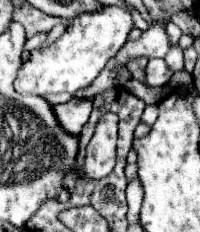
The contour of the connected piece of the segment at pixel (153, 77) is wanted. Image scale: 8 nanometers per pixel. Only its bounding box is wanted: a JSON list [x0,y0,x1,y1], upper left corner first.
[146,60,172,86]

